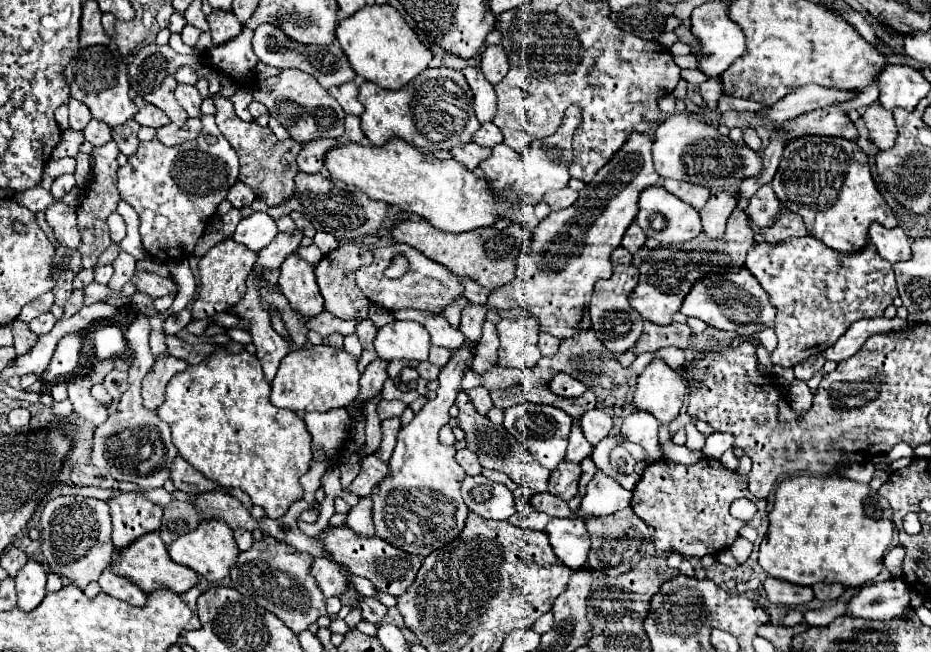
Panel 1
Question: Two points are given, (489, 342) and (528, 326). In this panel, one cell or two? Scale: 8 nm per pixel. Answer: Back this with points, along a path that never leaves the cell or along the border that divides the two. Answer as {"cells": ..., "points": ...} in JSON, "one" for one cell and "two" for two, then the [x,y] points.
{"cells":"two","points":[[496,326],[496,330],[500,339],[497,364]]}

